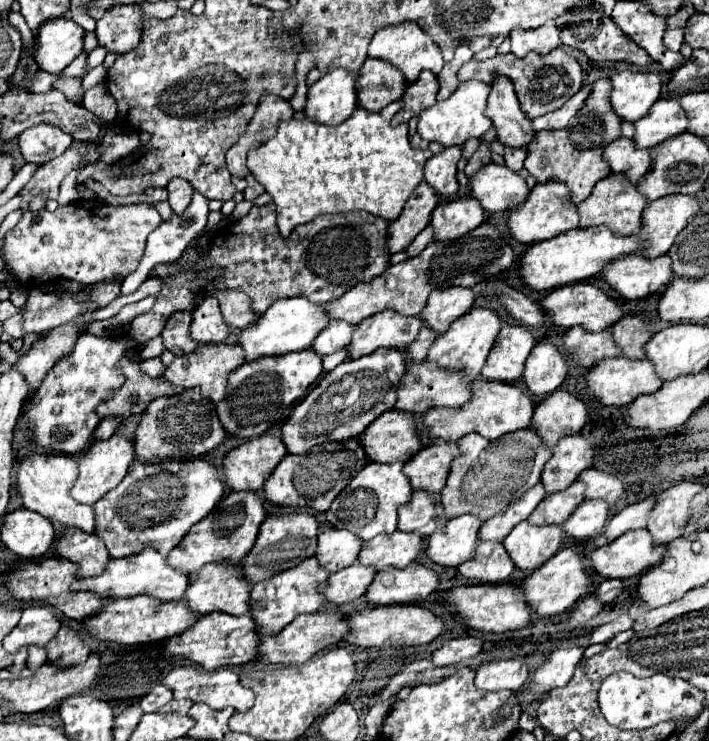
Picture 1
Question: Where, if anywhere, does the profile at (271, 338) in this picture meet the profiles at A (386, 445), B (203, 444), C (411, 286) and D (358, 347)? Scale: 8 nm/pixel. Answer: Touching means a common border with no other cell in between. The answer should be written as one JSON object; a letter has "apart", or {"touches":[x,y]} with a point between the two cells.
{"A":"apart","B":"apart","C":{"touches":[325,313]},"D":"apart"}

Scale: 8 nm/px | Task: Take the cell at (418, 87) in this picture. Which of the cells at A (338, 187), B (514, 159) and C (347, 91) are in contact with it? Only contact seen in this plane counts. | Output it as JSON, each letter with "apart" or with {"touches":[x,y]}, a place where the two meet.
{"A":{"touches":[395,114]},"B":"apart","C":"apart"}

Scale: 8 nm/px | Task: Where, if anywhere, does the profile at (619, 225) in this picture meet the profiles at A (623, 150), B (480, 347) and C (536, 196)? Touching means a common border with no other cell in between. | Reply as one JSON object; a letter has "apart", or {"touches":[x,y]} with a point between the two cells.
{"A":{"touches":[624,176]},"B":"apart","C":{"touches":[578,215]}}

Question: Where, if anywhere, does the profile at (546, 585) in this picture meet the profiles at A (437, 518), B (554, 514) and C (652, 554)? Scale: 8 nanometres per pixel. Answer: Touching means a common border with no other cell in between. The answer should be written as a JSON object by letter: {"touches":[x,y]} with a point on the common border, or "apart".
{"A":"apart","B":"apart","C":{"touches":[586,566]}}

